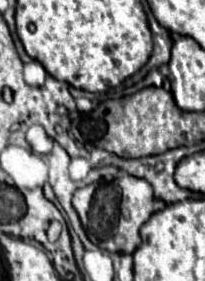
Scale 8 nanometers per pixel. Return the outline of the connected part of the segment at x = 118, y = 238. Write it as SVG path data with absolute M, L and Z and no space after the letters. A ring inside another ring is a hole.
M128 174L110 184L90 184L78 188L72 204L82 220L82 226L90 242L108 252L122 252L122 254L132 254L140 246L140 226L154 212L152 186L146 180Z

